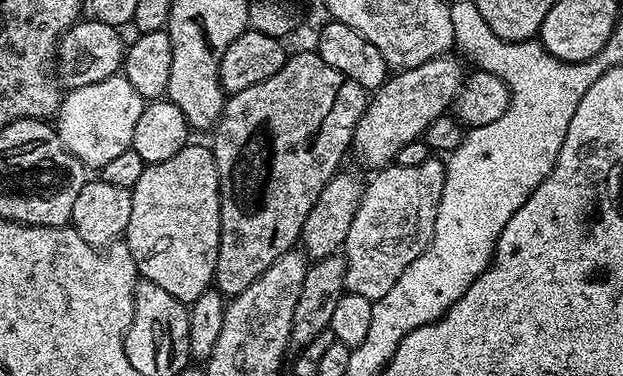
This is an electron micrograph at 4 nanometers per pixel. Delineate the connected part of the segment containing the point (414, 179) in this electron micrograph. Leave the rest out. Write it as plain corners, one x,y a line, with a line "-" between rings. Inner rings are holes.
430,158
419,166
391,166
379,169
376,176
364,185
362,202
358,206
358,214
354,214
354,222
350,222
350,234
346,234
346,242
342,255
346,262
344,275
345,289
354,294
362,294
362,298
373,302
380,300
394,287
394,282
402,278
406,266
414,262
430,246
430,238
434,234
434,222
438,218
438,202
442,202
442,186
444,185
445,161

